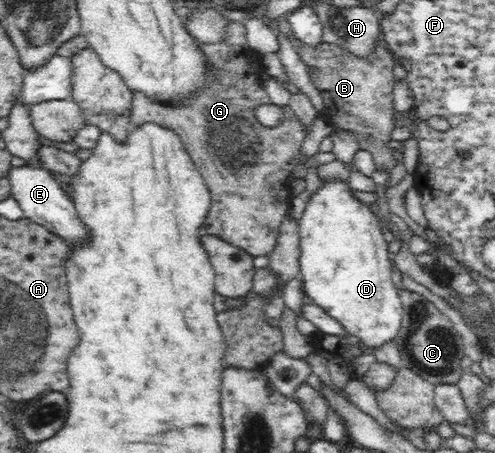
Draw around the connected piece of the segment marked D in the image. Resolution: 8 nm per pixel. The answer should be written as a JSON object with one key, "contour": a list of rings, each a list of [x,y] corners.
{"contour":[[[321,179],[324,183],[319,187],[315,193],[312,194],[311,200],[307,203],[306,210],[302,213],[299,220],[299,275],[302,285],[302,290],[309,298],[312,304],[321,307],[330,317],[333,317],[342,327],[346,330],[347,335],[354,335],[360,339],[359,344],[367,351],[380,349],[384,343],[390,343],[392,339],[398,335],[400,331],[400,322],[402,321],[402,302],[398,297],[398,291],[392,281],[392,266],[390,265],[390,258],[388,255],[389,244],[382,236],[382,222],[372,213],[370,207],[366,203],[360,202],[356,196],[352,196],[352,189],[349,188],[348,182],[342,180],[325,180]]]}

